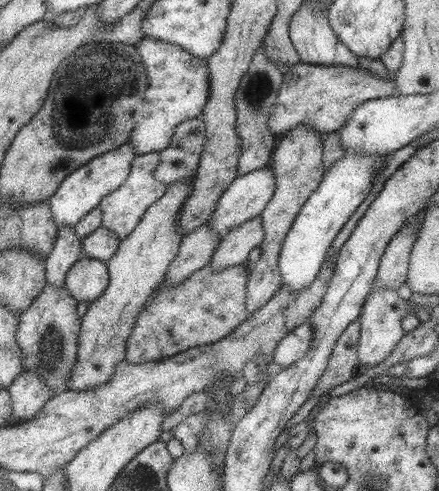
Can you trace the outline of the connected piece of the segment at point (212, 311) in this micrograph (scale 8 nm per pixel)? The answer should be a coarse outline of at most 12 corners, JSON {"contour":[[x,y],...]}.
{"contour":[[246,264],[162,286],[126,339],[142,364],[247,320]]}

